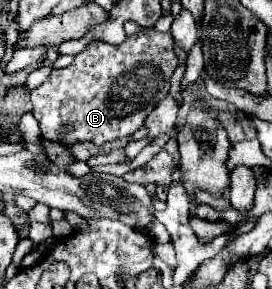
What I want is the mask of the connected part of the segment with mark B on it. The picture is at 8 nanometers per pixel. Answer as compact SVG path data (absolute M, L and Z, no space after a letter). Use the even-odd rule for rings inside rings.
M143 27L121 45L89 43L65 69L53 69L45 83L31 91L33 115L41 131L61 131L61 143L93 141L103 145L135 133L149 111L169 93L169 79L177 65L171 33Z

